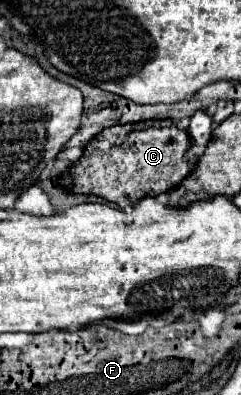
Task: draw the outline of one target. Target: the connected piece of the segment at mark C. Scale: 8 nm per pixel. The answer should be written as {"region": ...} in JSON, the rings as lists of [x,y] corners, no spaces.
{"region":[[[143,120],[99,132],[85,146],[77,164],[63,174],[63,182],[59,180],[59,184],[69,192],[95,194],[125,208],[137,204],[143,196],[171,192],[189,176],[195,164],[197,156],[191,156],[187,130],[177,128],[171,120]]]}

